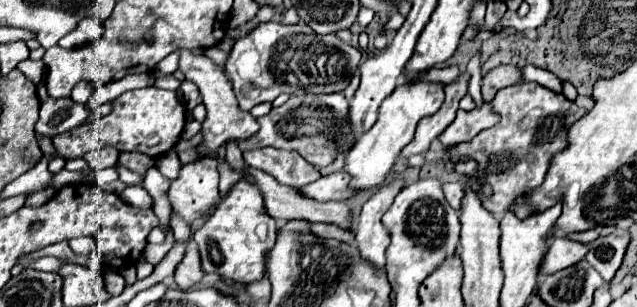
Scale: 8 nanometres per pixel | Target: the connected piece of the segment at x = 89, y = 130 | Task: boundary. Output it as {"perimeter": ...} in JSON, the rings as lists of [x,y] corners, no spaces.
{"perimeter":[[[144,87],[144,89],[136,89],[136,91],[128,91],[120,95],[110,115],[96,119],[92,123],[80,125],[68,133],[56,135],[52,141],[56,153],[50,157],[76,159],[76,157],[84,157],[88,151],[94,151],[102,145],[112,145],[118,151],[136,151],[142,145],[144,155],[150,155],[156,159],[158,155],[170,151],[176,145],[184,125],[186,125],[186,107],[178,99],[176,91]]]}

